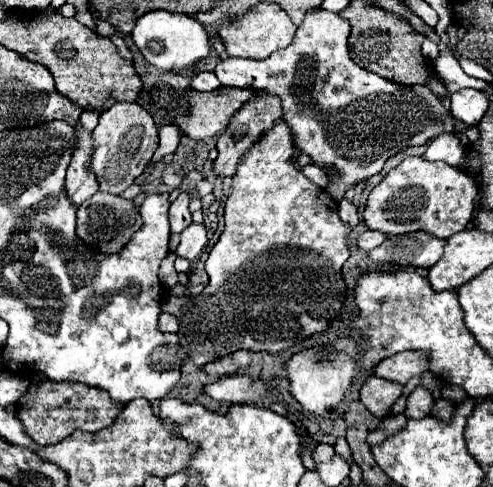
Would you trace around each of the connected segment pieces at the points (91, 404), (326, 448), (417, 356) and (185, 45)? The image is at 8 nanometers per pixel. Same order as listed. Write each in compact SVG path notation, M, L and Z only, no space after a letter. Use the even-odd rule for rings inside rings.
M40 382L32 386L32 390L18 402L18 418L24 424L24 432L40 446L58 444L76 430L82 432L98 432L108 428L116 416L126 408L110 398L108 392L100 388L92 388L86 384L70 384L70 382Z
M318 444L318 448L314 450L314 460L318 460L318 462L328 462L328 460L332 460L332 456L334 456L334 446L330 446L330 444Z
M412 350L412 352L402 352L398 356L382 360L382 364L378 366L378 372L374 374L384 380L392 380L404 386L410 378L422 376L426 372L430 372L428 354L420 350Z
M154 10L154 12L138 18L130 36L132 36L134 44L140 48L140 52L144 54L144 58L164 72L184 70L184 68L192 66L194 62L204 60L212 50L212 44L210 44L212 38L204 30L204 26L196 22L194 16L174 14L174 12L166 12L166 10Z

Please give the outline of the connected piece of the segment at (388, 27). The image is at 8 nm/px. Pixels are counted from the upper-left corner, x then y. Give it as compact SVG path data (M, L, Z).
M350 2L348 8L344 8L340 12L340 16L346 16L346 20L350 22L352 30L350 30L350 38L348 38L348 50L350 50L350 58L360 68L374 72L386 80L392 80L396 84L428 86L440 98L446 94L446 88L438 80L432 64L420 52L424 34L416 32L410 26L410 22L406 22L404 18L390 14L382 8L370 8L368 4L362 4L362 2Z

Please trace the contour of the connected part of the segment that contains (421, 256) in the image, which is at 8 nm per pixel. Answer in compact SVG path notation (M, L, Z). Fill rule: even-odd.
M428 232L390 236L382 246L370 250L370 260L430 268L442 258L444 246L446 240L440 240Z

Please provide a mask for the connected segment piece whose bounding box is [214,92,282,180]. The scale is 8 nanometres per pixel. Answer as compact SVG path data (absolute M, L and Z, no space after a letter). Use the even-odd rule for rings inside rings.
M258 92L258 100L254 100L254 104L246 104L244 112L238 112L238 116L234 116L234 120L230 120L230 128L226 128L226 132L218 138L218 158L214 160L214 174L220 180L232 178L236 174L236 168L242 160L242 156L250 150L252 144L258 142L258 138L278 120L282 118L282 108L280 108L280 100L276 96L266 96L266 92Z

